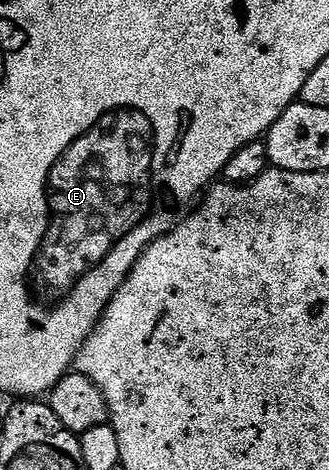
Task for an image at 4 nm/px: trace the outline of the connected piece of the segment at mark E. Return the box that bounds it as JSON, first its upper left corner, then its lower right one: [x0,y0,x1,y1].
[21,103,195,315]

